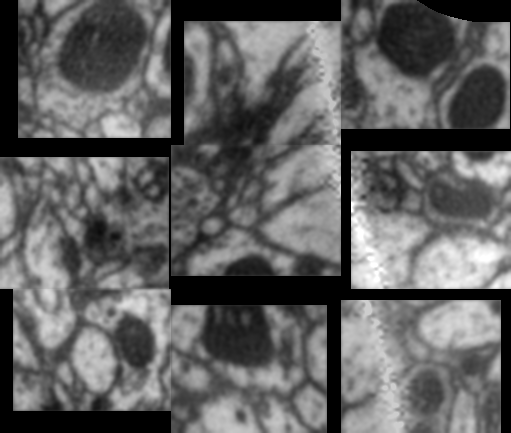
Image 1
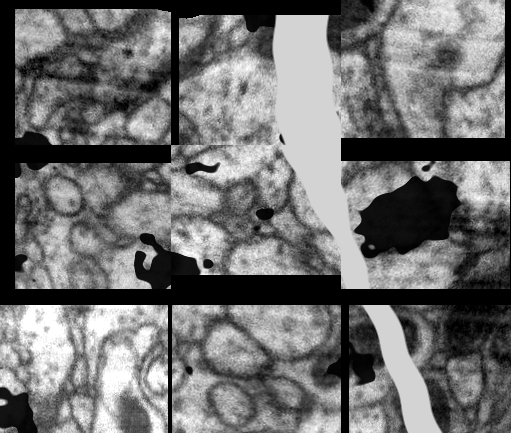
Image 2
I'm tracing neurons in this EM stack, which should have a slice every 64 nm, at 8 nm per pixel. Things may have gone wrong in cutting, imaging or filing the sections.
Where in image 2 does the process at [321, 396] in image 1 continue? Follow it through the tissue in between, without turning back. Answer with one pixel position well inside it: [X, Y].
[227, 351]

